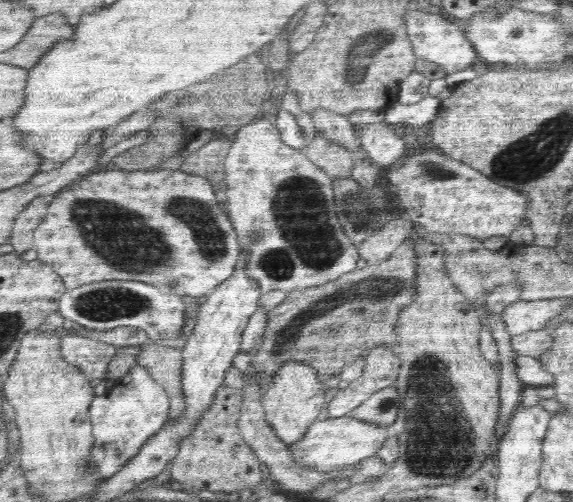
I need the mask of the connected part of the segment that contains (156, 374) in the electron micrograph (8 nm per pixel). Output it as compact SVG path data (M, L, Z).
M146 341L138 345L140 351L134 355L138 366L145 367L160 385L168 390L171 401L168 421L177 420L186 408L181 390L182 354L176 347L162 346L156 341Z

